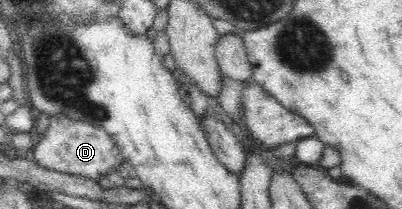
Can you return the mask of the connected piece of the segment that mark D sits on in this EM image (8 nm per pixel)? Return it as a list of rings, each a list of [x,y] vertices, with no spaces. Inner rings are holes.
[[[65,115],[49,117],[50,125],[45,133],[34,142],[35,162],[44,169],[67,173],[78,177],[97,180],[107,173],[116,171],[124,161],[119,147],[100,127],[75,121]]]

